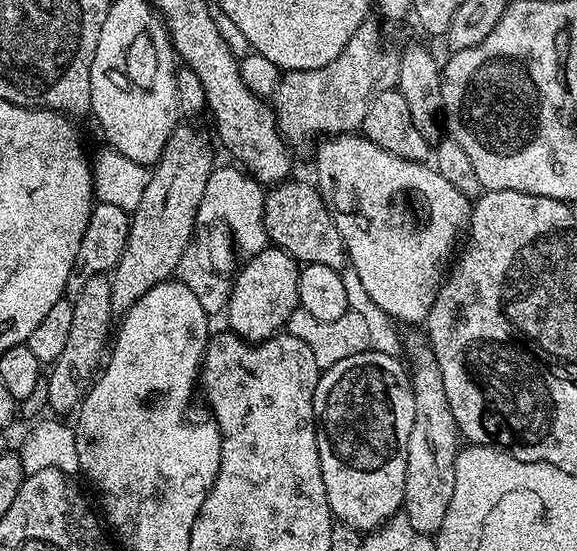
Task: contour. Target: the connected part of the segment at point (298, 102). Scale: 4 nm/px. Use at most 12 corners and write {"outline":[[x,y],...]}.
{"outline":[[374,19],[342,53],[285,71],[270,96],[289,144],[359,132],[396,87]]}

